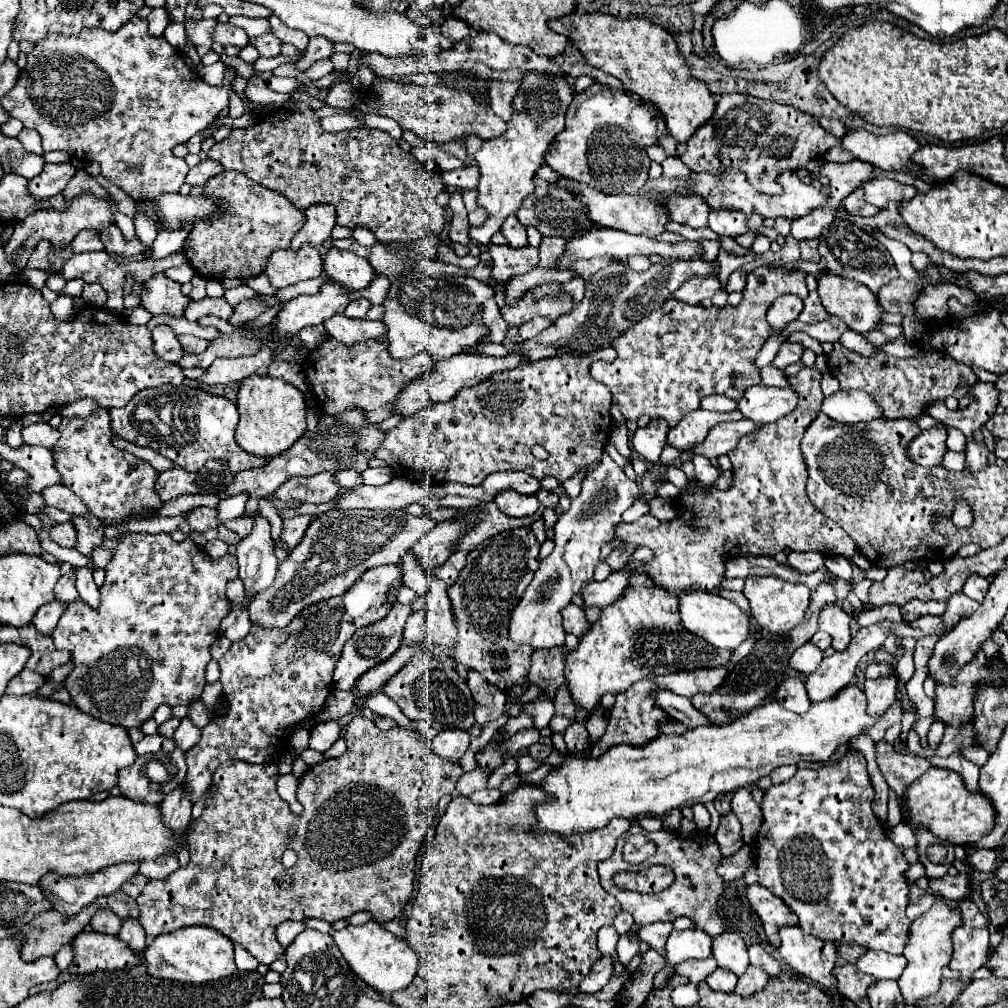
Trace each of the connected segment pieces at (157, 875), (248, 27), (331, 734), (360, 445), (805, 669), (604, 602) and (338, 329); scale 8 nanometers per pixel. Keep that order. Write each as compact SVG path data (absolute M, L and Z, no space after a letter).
M165 855L165 857L161 857L161 859L143 861L143 863L139 865L139 873L145 875L149 881L155 881L155 879L165 879L165 877L171 875L177 867L179 867L177 857L175 857L175 855Z
M229 17L229 23L241 27L247 31L249 37L259 37L263 33L269 33L269 21L267 19L249 19L249 17Z
M327 721L327 723L319 723L311 729L311 737L309 737L309 747L323 753L327 747L331 747L337 739L339 739L339 723L337 721Z
M347 409L347 413L339 413L339 417L325 415L313 431L305 431L305 435L289 451L285 451L275 459L269 459L265 467L237 473L233 483L227 487L227 495L237 495L241 491L247 491L251 498L246 504L245 512L255 515L258 513L258 498L269 497L283 481L291 477L309 477L325 471L337 473L343 469L353 469L357 473L365 471L369 459L373 457L375 449L381 445L383 437L385 431L381 431L377 423L367 421L367 417L359 413L359 409Z
M807 643L807 645L799 647L799 649L791 655L789 667L795 669L797 673L801 673L801 675L811 675L811 673L815 671L815 667L819 665L821 659L823 659L823 653L821 653L815 645Z
M615 571L611 573L611 577L607 577L605 581L591 581L583 591L583 607L607 607L611 605L611 601L617 601L629 581L629 573L623 571Z
M335 315L327 319L323 325L327 333L343 345L355 345L369 339L385 341L385 333L387 333L387 327L383 325L383 321L367 321L367 319L353 321L343 315Z

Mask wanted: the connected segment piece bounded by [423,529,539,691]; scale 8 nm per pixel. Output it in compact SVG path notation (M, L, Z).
M531 529L503 531L467 555L467 565L459 573L455 585L449 587L449 597L455 611L459 645L455 649L437 649L433 645L423 645L433 653L435 659L455 659L463 667L477 671L489 685L499 691L507 691L515 685L523 685L529 673L531 647L511 645L507 637L507 623L511 609L523 597L527 585L531 583L535 569L539 567L539 543Z

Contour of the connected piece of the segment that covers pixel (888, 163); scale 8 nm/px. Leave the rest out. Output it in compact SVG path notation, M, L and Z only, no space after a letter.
M851 129L841 139L841 145L851 151L855 159L885 171L909 173L917 169L909 159L919 149L919 143L905 131L875 137L865 129Z

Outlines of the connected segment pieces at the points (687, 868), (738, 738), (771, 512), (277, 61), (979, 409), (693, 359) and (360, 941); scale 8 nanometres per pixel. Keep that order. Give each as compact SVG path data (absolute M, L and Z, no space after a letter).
M665 829L653 831L653 833L647 831L643 835L657 845L657 853L651 859L647 859L645 863L647 865L667 865L675 875L673 883L665 891L651 893L651 895L633 893L633 891L617 887L613 883L613 875L621 873L621 871L633 871L633 865L625 863L623 857L621 857L623 843L625 843L625 837L621 837L617 841L615 853L599 865L601 885L621 903L621 907L625 911L629 911L633 915L637 925L649 925L649 923L655 923L655 921L675 921L677 917L689 917L699 929L703 929L711 937L717 937L719 933L723 933L725 923L717 915L717 899L725 891L725 881L717 875L717 865L723 859L717 841L707 831L695 831L689 837L683 837L681 833L671 833L671 831L665 831Z
M847 685L839 697L831 701L821 701L811 705L805 715L791 713L781 705L767 703L759 705L745 717L731 721L721 727L695 727L685 735L661 735L647 743L645 747L615 745L599 759L579 759L571 756L565 743L557 745L557 750L564 756L561 767L555 767L549 777L541 783L545 791L545 803L535 807L537 813L537 831L547 833L555 831L561 835L583 833L591 829L603 829L613 817L637 819L641 815L663 817L671 809L693 807L695 803L713 801L719 793L729 793L733 789L749 787L757 779L769 775L775 767L799 763L799 761L827 761L839 745L849 745L849 739L863 733L863 727L873 725L877 719L867 717L867 701L857 685Z
M805 367L799 375L789 377L789 383L795 387L799 395L799 405L783 419L763 425L761 429L745 435L737 449L729 453L729 459L733 461L733 487L729 491L717 491L709 489L709 493L703 493L701 485L695 495L681 493L677 497L679 513L675 521L661 523L651 515L643 515L635 523L621 523L615 529L615 537L611 544L613 548L619 545L635 544L641 547L648 547L655 551L655 559L647 563L651 579L655 579L657 585L663 589L679 595L683 589L703 589L713 591L719 589L719 583L723 579L723 563L729 557L735 555L765 555L773 557L775 553L789 547L791 551L817 551L825 555L843 555L851 559L857 553L855 541L841 529L839 523L831 521L827 515L819 513L815 505L811 505L807 493L805 493L805 481L807 481L807 469L805 461L799 449L801 437L805 429L815 421L817 413L821 411L821 403L825 395L821 393L821 373L817 373L811 367Z
M299 51L299 55L295 55L295 57L285 57L285 55L277 55L277 57L273 57L273 59L263 59L263 57L259 57L259 59L253 63L253 71L273 71L275 67L279 67L279 65L283 65L283 63L295 65L297 59L303 57L303 53L305 53L305 51Z
M981 383L969 387L969 395L973 397L971 403L965 409L949 411L943 401L935 401L925 407L925 413L949 427L957 427L965 433L965 437L971 441L971 433L977 431L983 423L987 423L993 417L993 411L999 404L999 391L993 383Z
M757 267L747 275L743 299L737 307L725 305L717 309L669 299L661 309L617 337L613 341L617 359L613 363L593 363L591 375L609 387L613 401L629 421L649 415L675 427L689 411L699 409L701 399L707 395L717 393L739 401L749 387L761 385L755 357L769 337L765 313L777 297L787 293L807 297L803 271Z
M369 921L365 925L347 925L345 929L335 931L333 939L351 971L359 973L359 979L363 979L367 985L371 985L371 989L379 991L383 997L405 989L415 977L417 953L401 937L395 937L375 921Z

